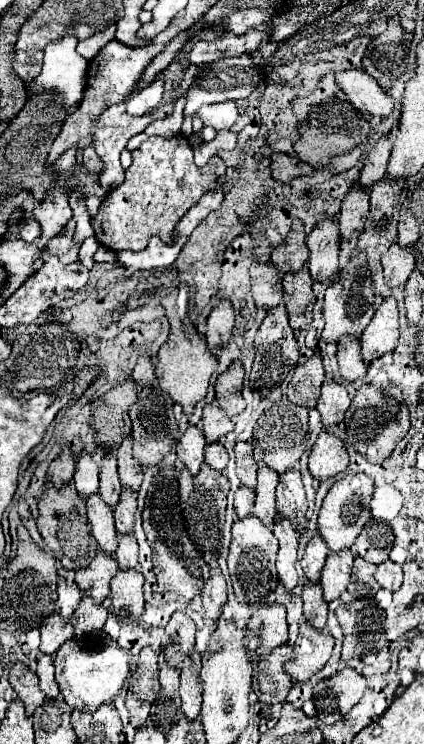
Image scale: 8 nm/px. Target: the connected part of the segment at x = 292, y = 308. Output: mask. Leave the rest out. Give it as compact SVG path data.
M303 264L299 272L287 272L283 276L283 302L289 308L289 324L295 330L307 328L313 320L313 278L309 274L309 266Z

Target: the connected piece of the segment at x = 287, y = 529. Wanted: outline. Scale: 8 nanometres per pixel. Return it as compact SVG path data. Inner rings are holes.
M277 514L273 520L273 534L279 540L279 554L277 554L277 570L279 570L279 580L283 582L285 588L293 590L299 582L297 576L297 530L291 524L289 518Z

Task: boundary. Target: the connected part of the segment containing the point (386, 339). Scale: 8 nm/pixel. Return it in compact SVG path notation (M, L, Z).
M389 296L377 308L373 320L361 334L361 356L365 364L393 352L399 340L399 308L397 298Z

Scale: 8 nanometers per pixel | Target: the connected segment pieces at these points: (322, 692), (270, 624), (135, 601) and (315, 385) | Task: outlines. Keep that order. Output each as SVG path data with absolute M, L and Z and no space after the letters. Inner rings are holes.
M343 668L331 678L317 682L313 686L317 718L325 724L341 720L359 702L363 690L365 690L365 678L353 668Z
M271 604L261 610L257 616L257 624L261 628L261 634L249 634L247 636L247 646L249 652L255 658L267 656L273 648L281 646L287 642L287 620L285 620L285 608L283 604Z
M135 568L119 570L111 580L113 612L121 622L135 622L143 614L143 574Z
M315 352L307 362L297 364L293 378L287 388L287 396L291 402L307 408L315 408L321 392L321 384L325 380L325 368L321 354Z

